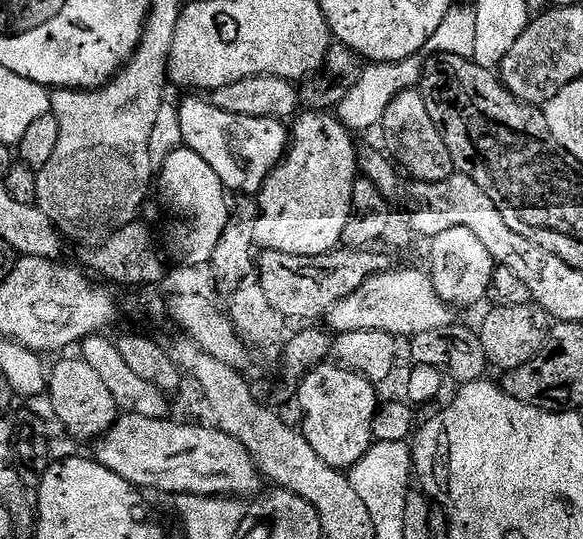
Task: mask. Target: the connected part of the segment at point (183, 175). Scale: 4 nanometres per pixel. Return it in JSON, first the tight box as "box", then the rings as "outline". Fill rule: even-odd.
{"box":[159,148,231,267],"outline":[[[188,148],[175,149],[167,156],[159,169],[159,186],[160,182],[161,202],[169,213],[165,242],[170,252],[185,266],[204,267],[211,260],[211,252],[215,252],[215,244],[219,244],[231,213],[225,186],[215,176],[211,164]]]}

